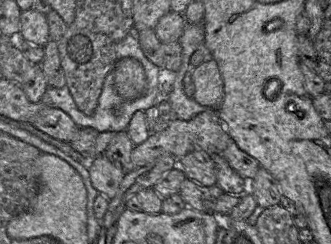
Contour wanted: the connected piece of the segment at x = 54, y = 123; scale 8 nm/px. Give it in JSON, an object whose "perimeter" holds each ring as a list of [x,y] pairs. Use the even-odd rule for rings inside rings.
{"perimeter":[[[53,107],[39,111],[31,124],[52,138],[68,143],[75,139],[80,129],[68,114]]]}

